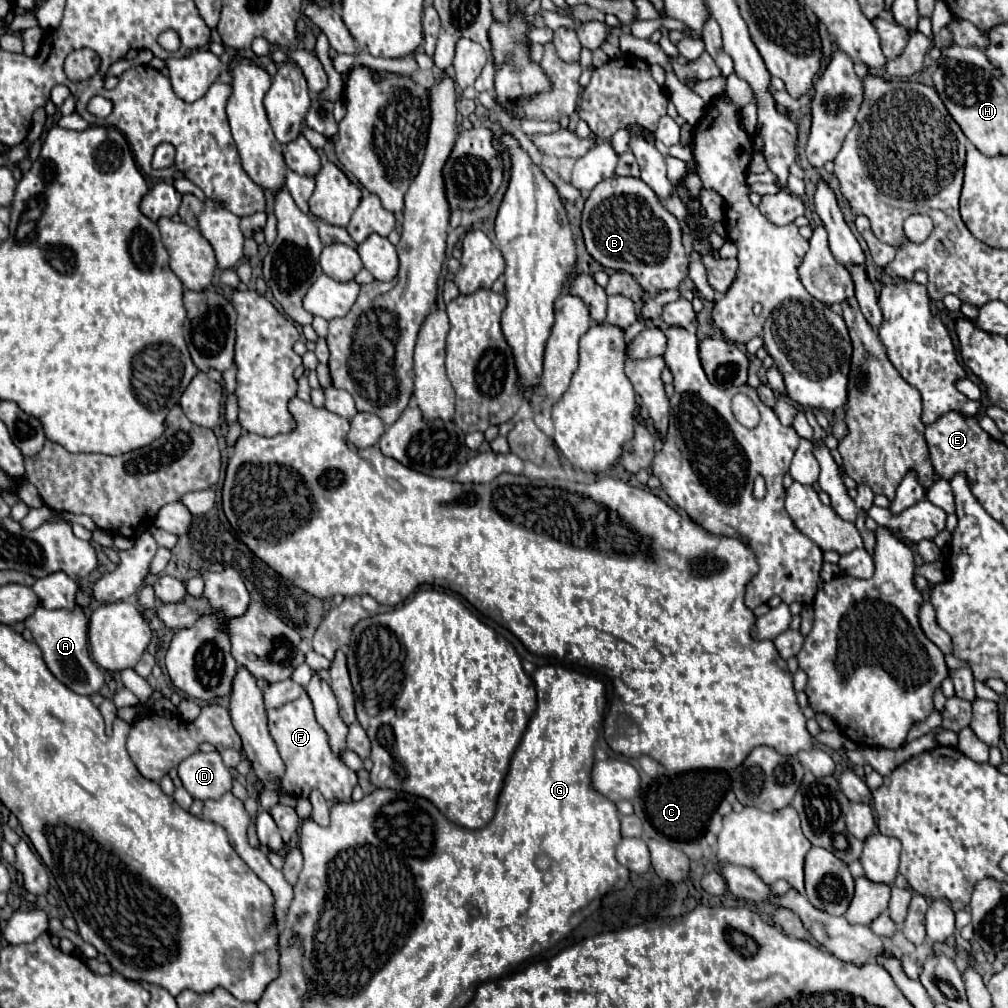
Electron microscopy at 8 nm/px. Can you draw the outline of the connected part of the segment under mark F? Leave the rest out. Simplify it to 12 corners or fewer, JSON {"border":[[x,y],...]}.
{"border":[[265,687],[281,791],[351,801],[357,775],[331,753],[305,689]]}

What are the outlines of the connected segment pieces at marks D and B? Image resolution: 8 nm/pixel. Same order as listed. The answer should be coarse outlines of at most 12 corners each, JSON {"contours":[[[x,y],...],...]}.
{"contours":[[[197,751],[179,763],[189,795],[221,799],[233,777],[217,751]],[[637,177],[605,179],[581,231],[603,267],[677,289],[681,225]]]}

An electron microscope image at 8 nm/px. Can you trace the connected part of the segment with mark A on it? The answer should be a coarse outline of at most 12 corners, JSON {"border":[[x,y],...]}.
{"border":[[81,607],[47,611],[23,623],[47,669],[79,695],[105,683],[89,657]]}

